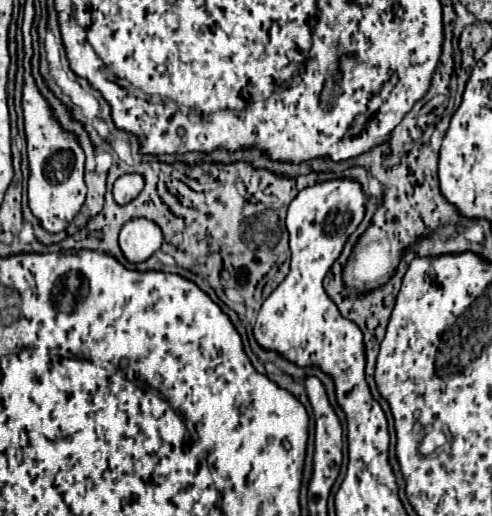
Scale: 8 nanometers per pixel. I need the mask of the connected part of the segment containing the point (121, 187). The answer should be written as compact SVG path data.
M125 174L125 176L119 176L115 186L113 186L113 200L117 204L127 204L131 200L137 198L137 194L141 192L143 188L143 178L139 174Z

